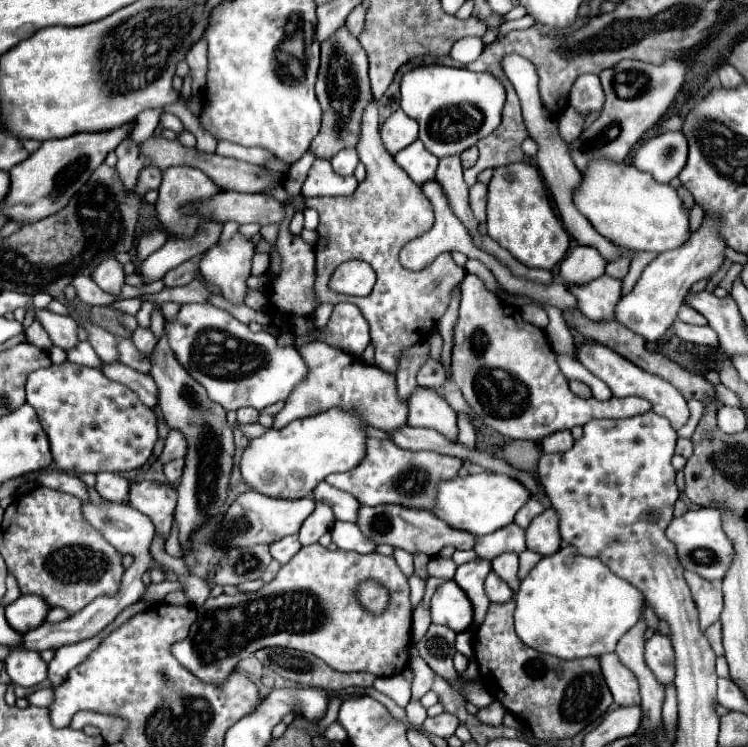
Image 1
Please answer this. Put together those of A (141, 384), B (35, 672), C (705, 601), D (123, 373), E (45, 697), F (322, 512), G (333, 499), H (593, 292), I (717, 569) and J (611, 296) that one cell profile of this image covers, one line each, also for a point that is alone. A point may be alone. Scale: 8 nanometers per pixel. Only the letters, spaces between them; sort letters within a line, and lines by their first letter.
A D
B
C
E
F
G
H J
I

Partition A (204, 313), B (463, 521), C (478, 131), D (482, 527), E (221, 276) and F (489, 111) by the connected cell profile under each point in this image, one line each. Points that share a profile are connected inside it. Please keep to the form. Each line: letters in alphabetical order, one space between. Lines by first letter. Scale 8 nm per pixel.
A
B D
C F
E

